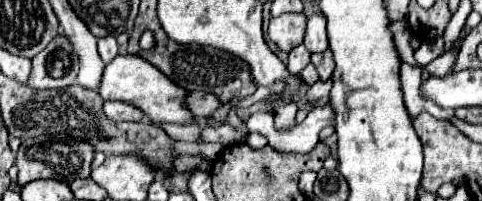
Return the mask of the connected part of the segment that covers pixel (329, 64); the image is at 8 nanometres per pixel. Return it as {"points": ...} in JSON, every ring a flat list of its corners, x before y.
{"points":[[326,49,322,53,314,53,312,55,312,63,316,65,322,81,326,81,334,71,334,61,332,61,332,51,330,49]]}

